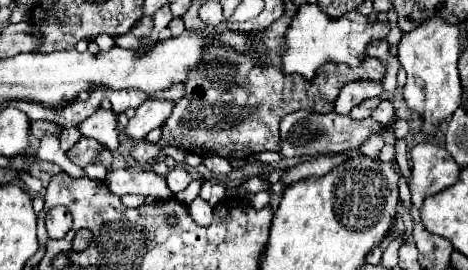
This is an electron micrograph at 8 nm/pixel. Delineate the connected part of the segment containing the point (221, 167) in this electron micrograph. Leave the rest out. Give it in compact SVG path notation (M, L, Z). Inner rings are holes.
M207 156L203 160L203 164L213 172L213 174L229 174L233 170L233 166L229 164L227 158L219 158L219 156Z

